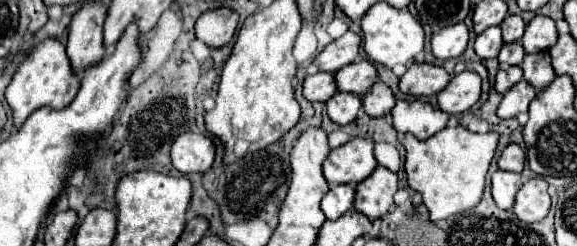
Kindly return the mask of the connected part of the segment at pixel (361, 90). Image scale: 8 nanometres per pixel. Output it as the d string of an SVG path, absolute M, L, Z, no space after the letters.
M369 60L353 62L335 72L335 82L341 92L363 96L377 82L377 70Z

